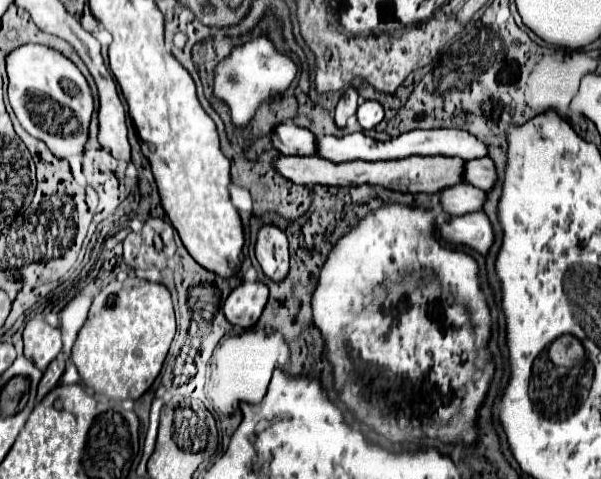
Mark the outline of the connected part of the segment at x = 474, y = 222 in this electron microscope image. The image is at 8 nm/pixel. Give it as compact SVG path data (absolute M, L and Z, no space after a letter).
M473 212L451 218L443 224L441 234L453 244L465 244L477 250L481 256L487 256L495 242L495 232L485 212Z

